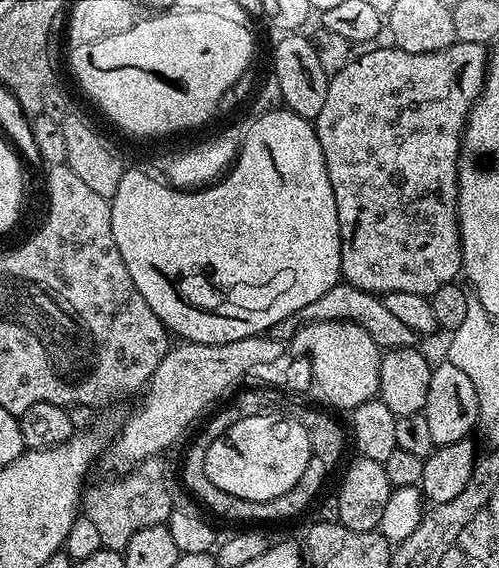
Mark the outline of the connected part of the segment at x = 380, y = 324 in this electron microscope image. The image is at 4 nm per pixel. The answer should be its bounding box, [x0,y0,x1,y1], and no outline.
[269,280,417,351]

